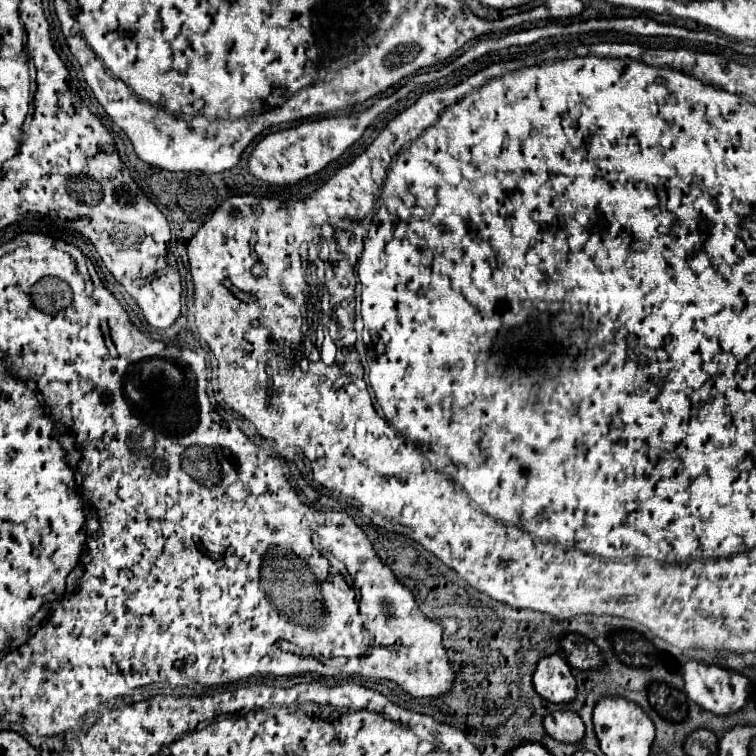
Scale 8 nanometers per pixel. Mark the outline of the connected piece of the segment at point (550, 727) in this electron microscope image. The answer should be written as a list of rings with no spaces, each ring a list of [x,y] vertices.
[[[557,711],[545,717],[545,731],[561,743],[577,743],[585,735],[585,725],[573,711]]]

